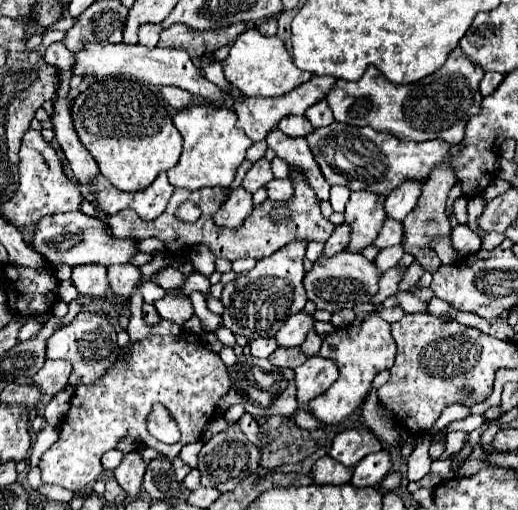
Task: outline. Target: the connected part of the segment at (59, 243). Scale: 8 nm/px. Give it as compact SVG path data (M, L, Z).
M80 211L76 213L64 213L64 215L50 215L44 217L36 225L36 235L32 239L32 247L44 255L52 265L114 265L114 263L128 263L134 255L138 255L138 243L132 239L118 239L108 233L106 225L98 217L84 215Z

